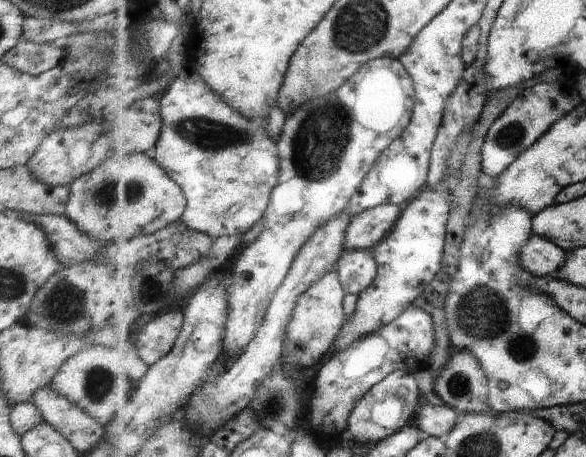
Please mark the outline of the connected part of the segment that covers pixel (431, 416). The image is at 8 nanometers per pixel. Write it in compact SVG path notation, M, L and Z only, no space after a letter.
M424 401L414 421L431 437L440 437L456 428L460 414L449 405L438 406Z

